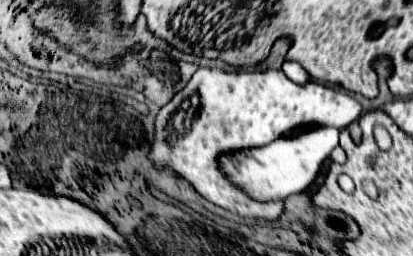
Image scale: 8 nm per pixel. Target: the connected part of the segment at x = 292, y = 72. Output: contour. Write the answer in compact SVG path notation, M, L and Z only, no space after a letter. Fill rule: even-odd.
M283 62L283 72L297 84L307 84L311 80L311 76L299 62Z

